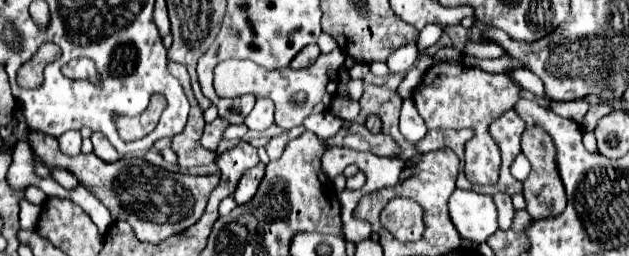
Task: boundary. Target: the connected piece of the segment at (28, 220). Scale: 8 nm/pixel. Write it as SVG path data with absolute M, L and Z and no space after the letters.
M26 199L20 201L20 227L22 229L34 229L36 223L38 223L38 217L40 217L40 207L38 205L32 205L28 203Z

